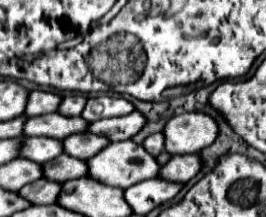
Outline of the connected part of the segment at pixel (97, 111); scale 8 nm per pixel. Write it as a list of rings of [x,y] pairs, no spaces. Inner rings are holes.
[[[96,96],[88,98],[86,106],[82,110],[82,118],[86,122],[96,122],[100,118],[114,118],[114,116],[126,116],[134,110],[134,106],[124,98],[112,98],[112,96]]]

